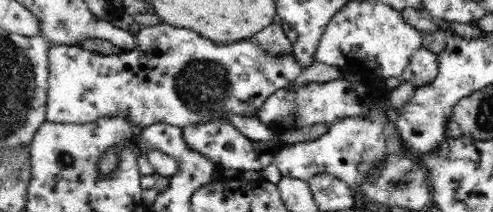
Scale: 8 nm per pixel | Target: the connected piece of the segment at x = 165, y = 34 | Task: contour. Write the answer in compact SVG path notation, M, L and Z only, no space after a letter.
M162 22L154 26L141 26L134 37L138 46L132 50L122 49L122 54L98 54L84 50L75 43L61 43L49 48L46 121L82 124L94 122L104 115L125 118L128 113L126 120L140 127L162 122L184 128L210 119L229 122L230 113L256 117L265 100L276 90L287 87L302 71L290 52L273 58L271 54L263 52L253 38L218 46L192 30L172 28Z

